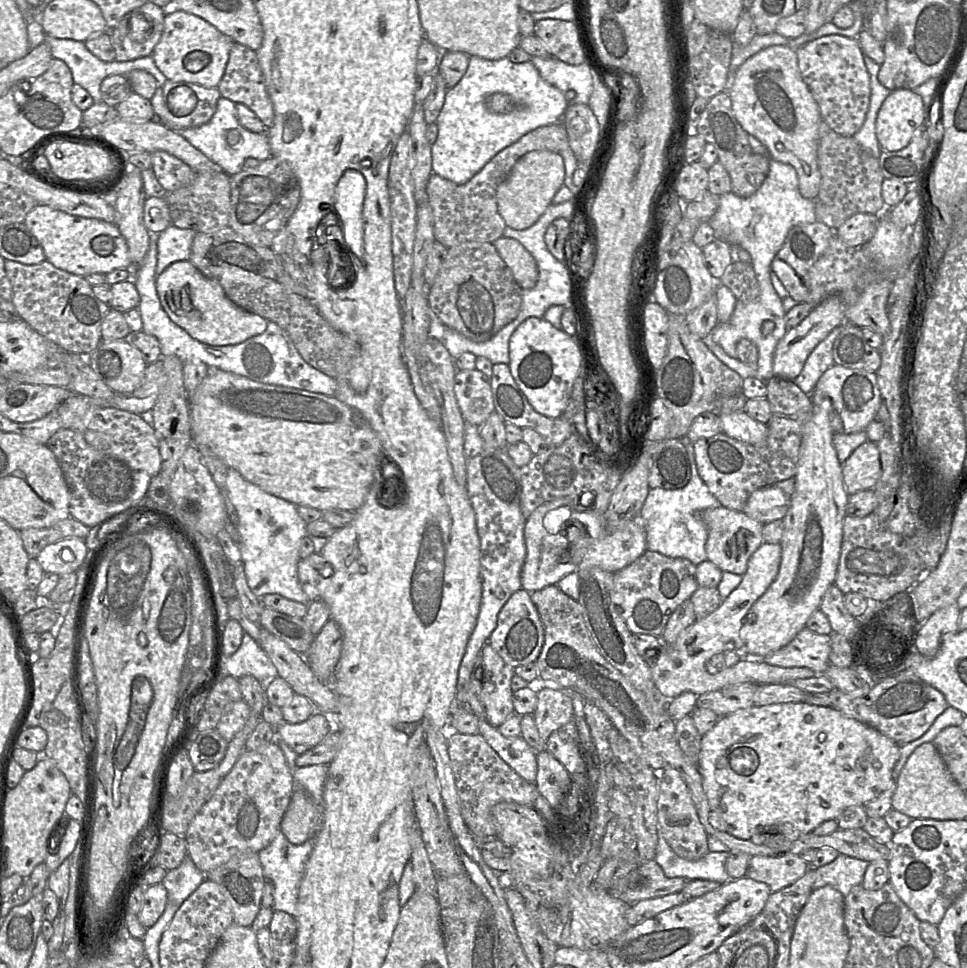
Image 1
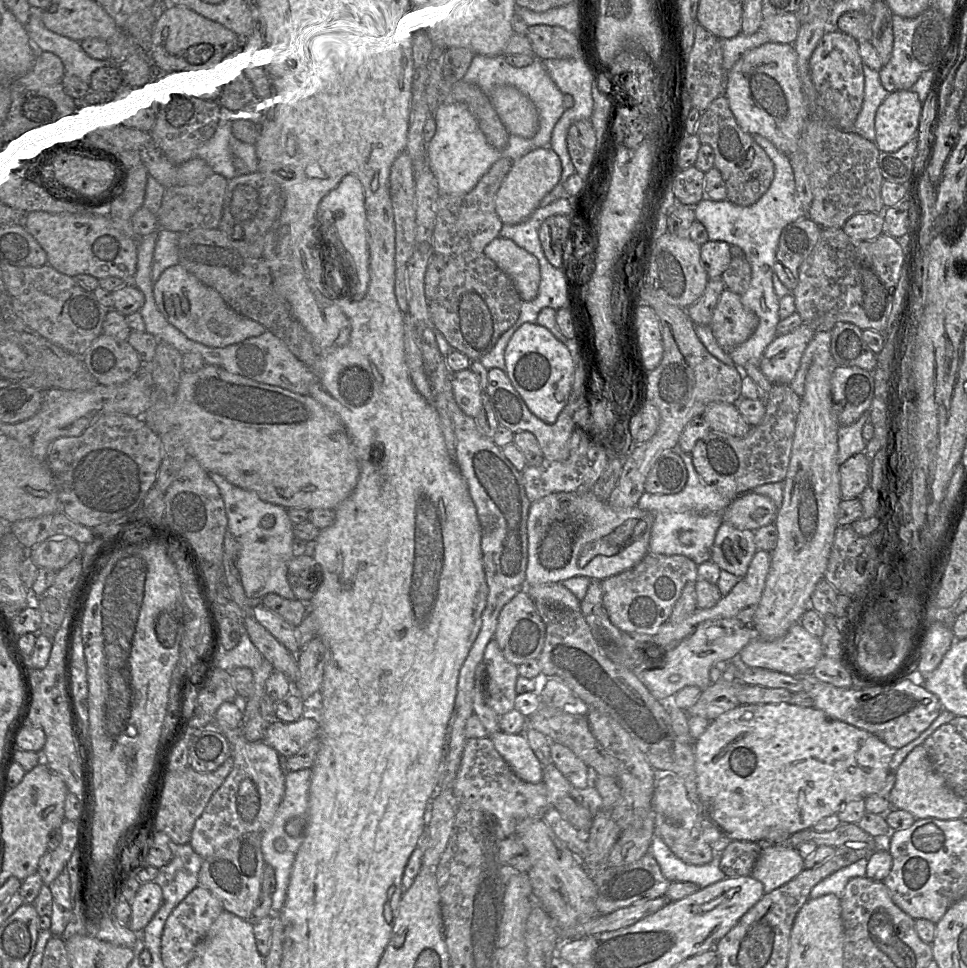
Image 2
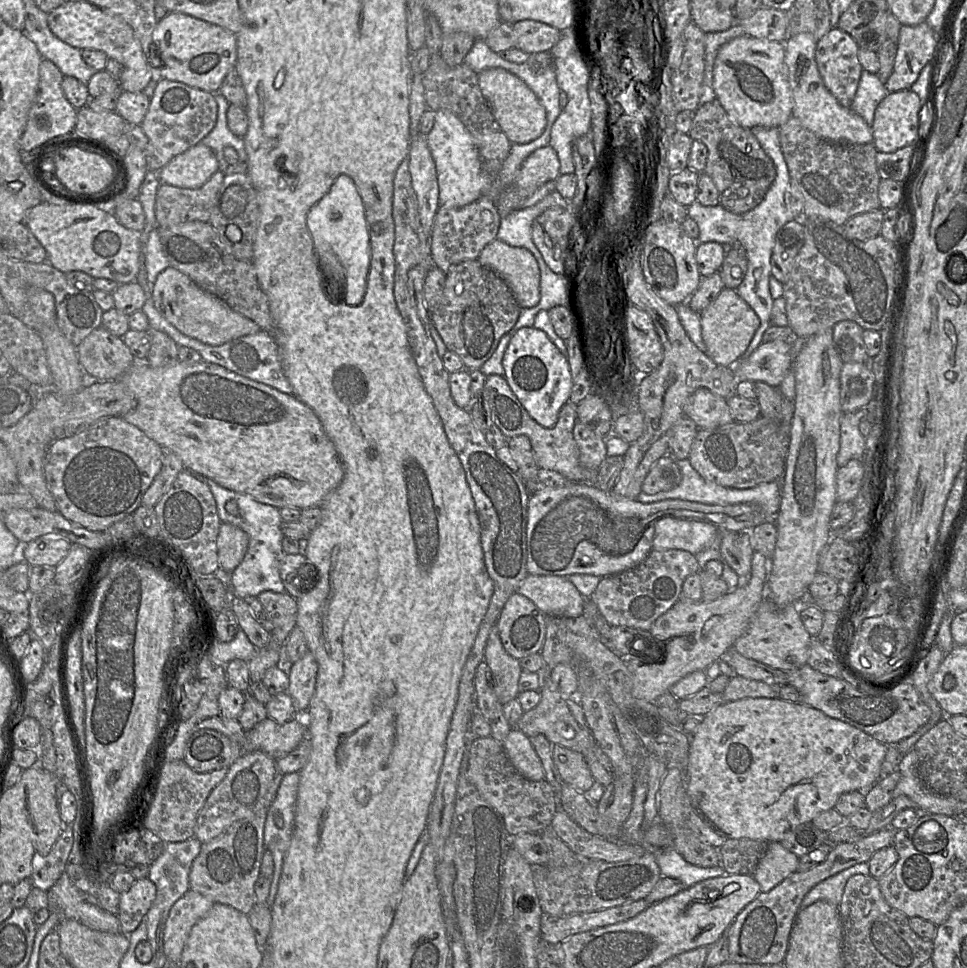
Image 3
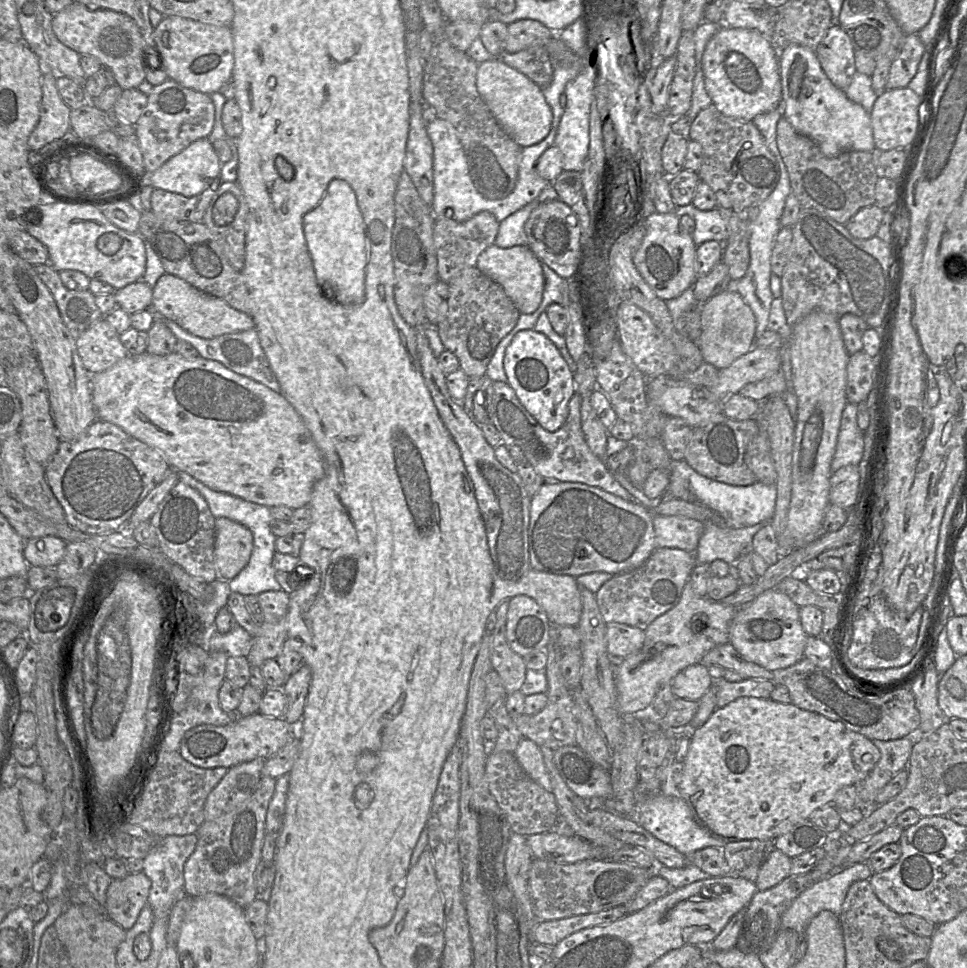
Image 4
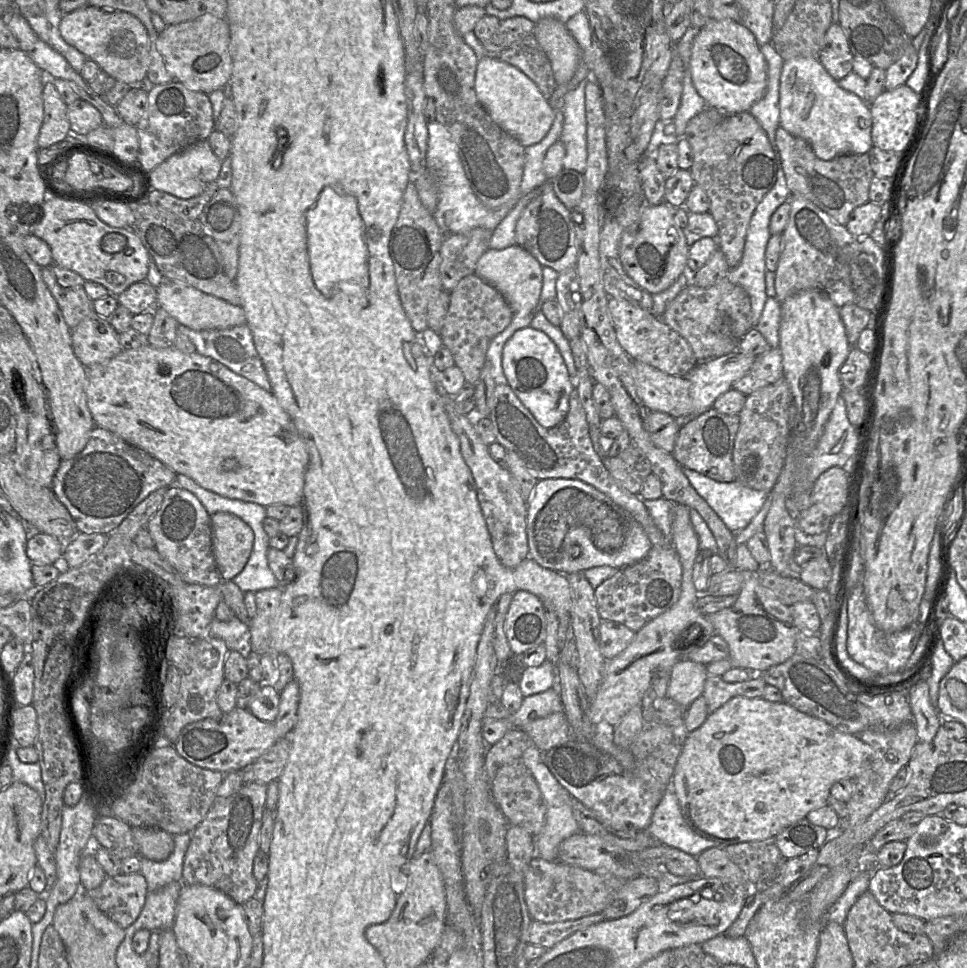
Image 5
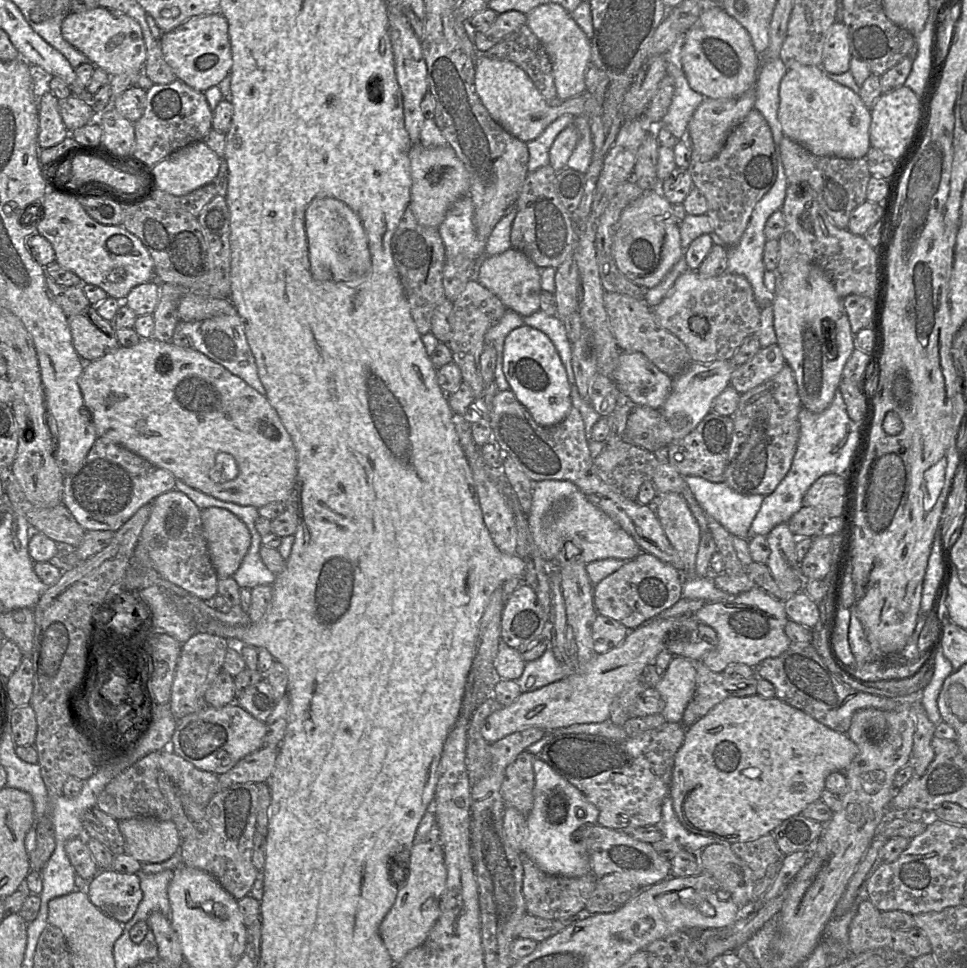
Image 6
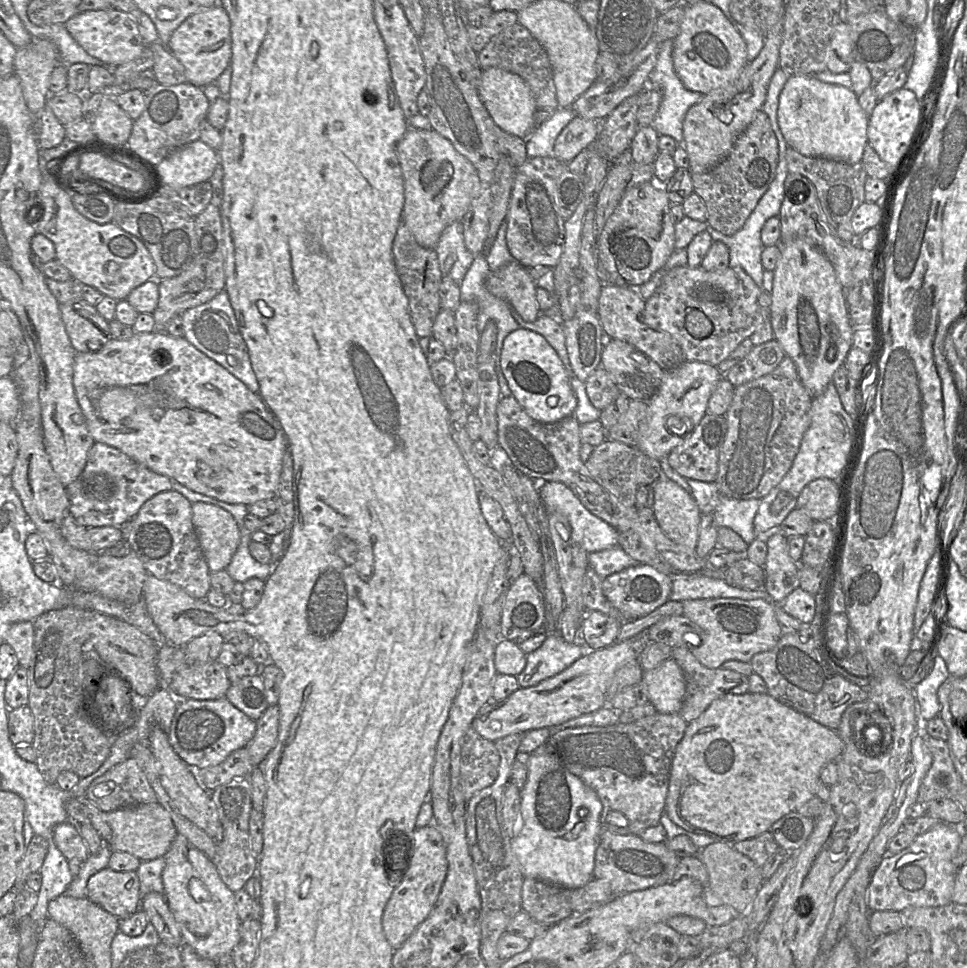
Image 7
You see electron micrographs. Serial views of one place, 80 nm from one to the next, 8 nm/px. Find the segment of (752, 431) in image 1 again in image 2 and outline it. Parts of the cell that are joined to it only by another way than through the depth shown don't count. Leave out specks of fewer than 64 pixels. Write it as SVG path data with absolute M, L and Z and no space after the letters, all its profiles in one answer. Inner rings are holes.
M723 402L710 403L703 414L711 431L725 433L730 436L742 437L751 426L744 420L736 404Z

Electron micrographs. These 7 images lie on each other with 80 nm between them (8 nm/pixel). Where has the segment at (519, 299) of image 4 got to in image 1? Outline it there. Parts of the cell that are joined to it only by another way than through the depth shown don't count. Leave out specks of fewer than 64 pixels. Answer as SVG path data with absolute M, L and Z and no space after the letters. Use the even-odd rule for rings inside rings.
M500 237L493 243L522 290L532 289L538 280L538 268L533 256L516 240Z

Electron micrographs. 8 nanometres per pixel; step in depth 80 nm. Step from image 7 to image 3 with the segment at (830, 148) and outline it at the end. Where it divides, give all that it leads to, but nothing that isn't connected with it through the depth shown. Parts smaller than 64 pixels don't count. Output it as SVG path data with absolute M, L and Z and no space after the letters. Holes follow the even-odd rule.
M810 33L797 34L784 42L784 61L793 96L792 116L796 117L805 128L824 140L833 143L872 143L871 127L851 108L842 106L825 87L815 60L817 42Z

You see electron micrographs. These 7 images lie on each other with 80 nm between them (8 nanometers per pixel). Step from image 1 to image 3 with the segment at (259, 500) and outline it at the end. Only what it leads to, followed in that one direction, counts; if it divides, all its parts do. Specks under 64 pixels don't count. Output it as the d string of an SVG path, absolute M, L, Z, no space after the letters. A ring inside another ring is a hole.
M199 476L199 479L209 486L216 501L221 523L232 524L242 529L249 536L247 552L242 562L230 575L232 594L244 599L258 597L264 591L284 593L286 590L280 577L280 565L284 555L287 554L282 549L284 535L281 531L283 519L280 510L272 505L260 503L248 494L226 489L205 476ZM228 502L236 502L239 505L237 515L231 515L227 511Z

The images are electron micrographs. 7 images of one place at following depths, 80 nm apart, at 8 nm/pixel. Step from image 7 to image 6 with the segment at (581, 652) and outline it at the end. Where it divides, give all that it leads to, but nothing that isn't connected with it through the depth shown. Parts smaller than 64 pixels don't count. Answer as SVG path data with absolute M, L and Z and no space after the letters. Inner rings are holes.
M550 646L536 660L525 663L519 679L515 680L522 692L532 692L566 677L566 671L556 660Z

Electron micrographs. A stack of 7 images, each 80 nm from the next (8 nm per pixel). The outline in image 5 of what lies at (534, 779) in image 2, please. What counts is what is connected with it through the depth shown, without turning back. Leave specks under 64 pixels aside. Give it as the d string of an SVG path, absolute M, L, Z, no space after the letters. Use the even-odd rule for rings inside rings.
M535 745L527 748L521 756L524 764L531 772L541 791L546 806L546 821L541 832L534 837L535 855L548 861L557 861L558 847L565 839L580 832L578 824L572 813L573 796L553 776L542 761L542 751Z

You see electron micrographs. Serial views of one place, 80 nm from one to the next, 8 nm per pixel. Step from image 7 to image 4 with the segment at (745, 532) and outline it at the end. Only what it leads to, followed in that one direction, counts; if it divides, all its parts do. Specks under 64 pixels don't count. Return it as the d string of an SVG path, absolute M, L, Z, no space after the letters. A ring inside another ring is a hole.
M671 460L671 471L679 473L681 478L688 480L690 491L696 502L719 514L726 526L742 528L767 523L773 517L776 503L775 484L767 485L756 482L748 486L728 485L700 475L685 460Z

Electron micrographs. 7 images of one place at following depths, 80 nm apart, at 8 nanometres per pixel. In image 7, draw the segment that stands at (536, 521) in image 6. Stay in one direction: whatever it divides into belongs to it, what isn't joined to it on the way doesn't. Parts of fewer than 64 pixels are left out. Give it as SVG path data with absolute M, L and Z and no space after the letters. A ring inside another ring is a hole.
M540 482L538 493L548 514L560 513L567 518L573 539L588 554L618 545L613 527L588 511L563 483Z

